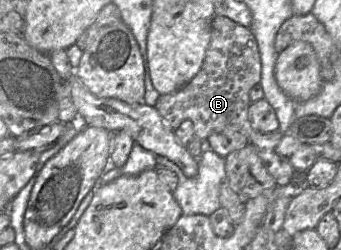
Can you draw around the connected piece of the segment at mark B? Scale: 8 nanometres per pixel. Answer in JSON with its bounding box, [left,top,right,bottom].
[154,16,296,186]

